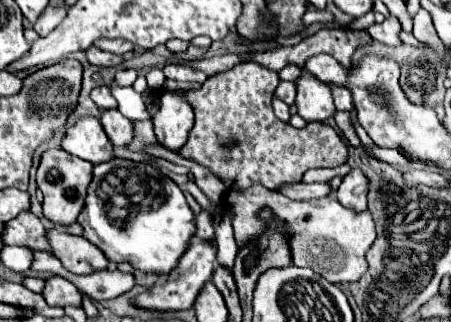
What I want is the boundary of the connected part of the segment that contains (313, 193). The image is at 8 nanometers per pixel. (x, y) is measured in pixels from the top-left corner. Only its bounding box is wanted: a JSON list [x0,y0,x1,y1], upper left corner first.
[279,183,331,199]

